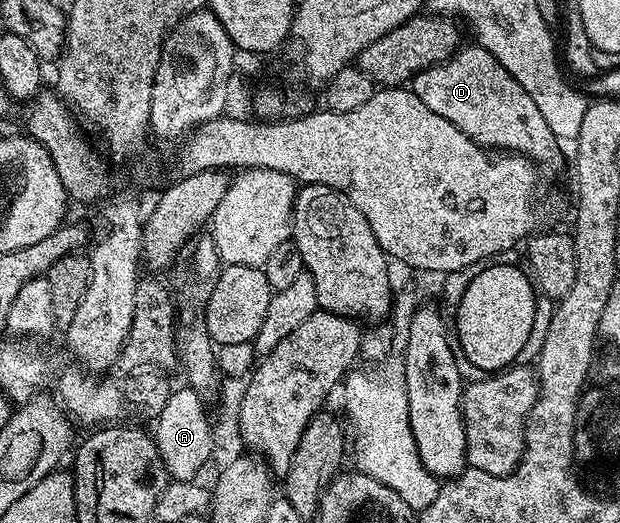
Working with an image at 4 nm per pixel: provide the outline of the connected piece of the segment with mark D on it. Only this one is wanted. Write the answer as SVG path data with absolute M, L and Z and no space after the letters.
M477 45L465 47L455 51L450 59L415 74L412 89L416 97L420 97L432 113L440 113L444 121L452 121L460 133L483 147L517 153L542 169L560 170L563 144L556 133L552 133L548 121L544 121L540 109L536 109L536 101L528 97L524 85L520 85L488 49Z

